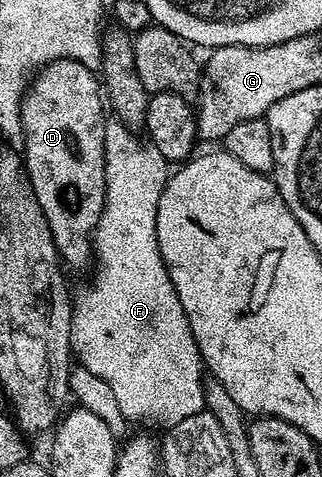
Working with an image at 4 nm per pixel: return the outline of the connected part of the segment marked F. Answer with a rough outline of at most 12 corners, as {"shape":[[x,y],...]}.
{"shape":[[115,117],[75,362],[125,419],[205,410],[158,249],[170,164]]}

